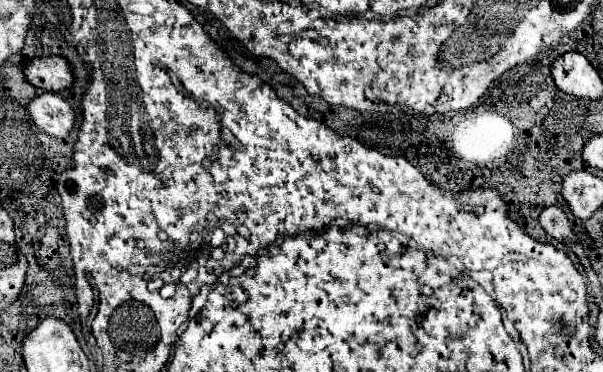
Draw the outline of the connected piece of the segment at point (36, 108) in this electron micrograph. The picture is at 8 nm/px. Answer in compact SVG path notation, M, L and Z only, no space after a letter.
M40 93L28 103L30 119L52 137L68 137L74 127L74 111L58 93Z

